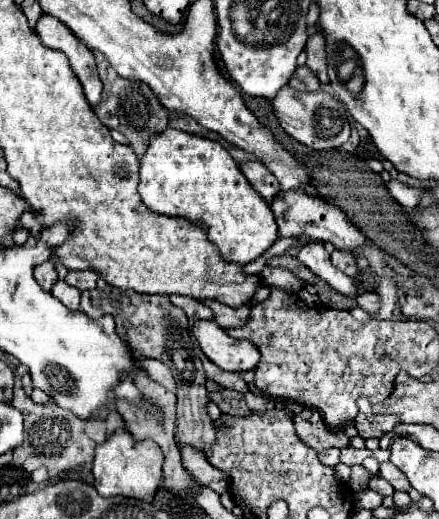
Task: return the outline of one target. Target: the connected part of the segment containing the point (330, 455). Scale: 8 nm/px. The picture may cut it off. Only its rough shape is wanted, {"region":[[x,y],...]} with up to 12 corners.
{"region":[[338,449],[318,453],[320,463],[336,467],[340,463]]}

